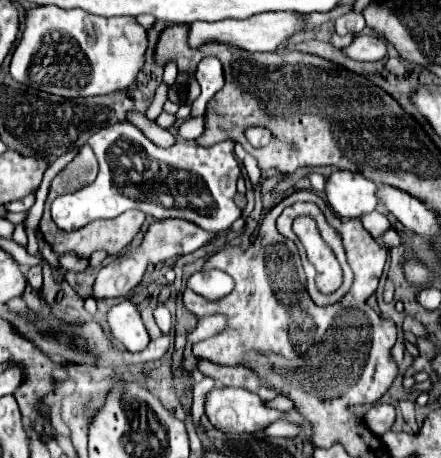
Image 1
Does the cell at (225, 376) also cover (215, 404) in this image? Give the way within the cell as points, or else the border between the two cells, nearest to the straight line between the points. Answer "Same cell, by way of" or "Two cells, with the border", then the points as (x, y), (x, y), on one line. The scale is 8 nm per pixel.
Two cells, with the border (217, 386), (242, 388), (248, 391), (252, 391), (252, 393), (256, 393), (257, 396), (260, 396), (265, 402), (268, 403)

